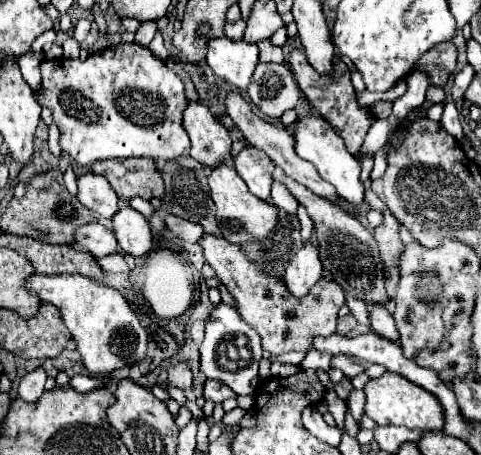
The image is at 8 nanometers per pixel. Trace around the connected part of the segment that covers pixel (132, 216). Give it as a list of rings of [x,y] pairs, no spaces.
[[[123,206],[113,216],[113,232],[119,246],[131,256],[147,256],[153,248],[153,236],[147,218],[131,206]]]

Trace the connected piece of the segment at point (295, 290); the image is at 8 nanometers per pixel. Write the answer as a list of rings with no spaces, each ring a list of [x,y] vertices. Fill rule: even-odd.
[[[309,242],[303,244],[303,248],[299,248],[297,254],[289,260],[283,280],[295,298],[303,298],[321,276],[323,264],[319,260],[319,250]]]

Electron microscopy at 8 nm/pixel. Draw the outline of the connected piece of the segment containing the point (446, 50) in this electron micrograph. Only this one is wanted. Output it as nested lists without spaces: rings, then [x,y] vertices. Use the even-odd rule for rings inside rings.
[[[449,40],[449,42],[443,42],[439,44],[437,48],[433,48],[425,60],[417,62],[415,70],[421,70],[427,74],[429,78],[429,86],[439,86],[439,88],[445,88],[449,76],[453,74],[455,70],[455,64],[457,64],[457,48],[455,44]]]

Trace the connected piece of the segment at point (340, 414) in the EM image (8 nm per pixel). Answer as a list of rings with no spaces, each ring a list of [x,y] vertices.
[[[327,392],[325,402],[327,402],[329,412],[333,414],[337,426],[343,428],[343,420],[345,420],[345,412],[347,412],[347,402],[345,402],[345,400],[339,400],[339,398],[335,396],[335,392]]]

